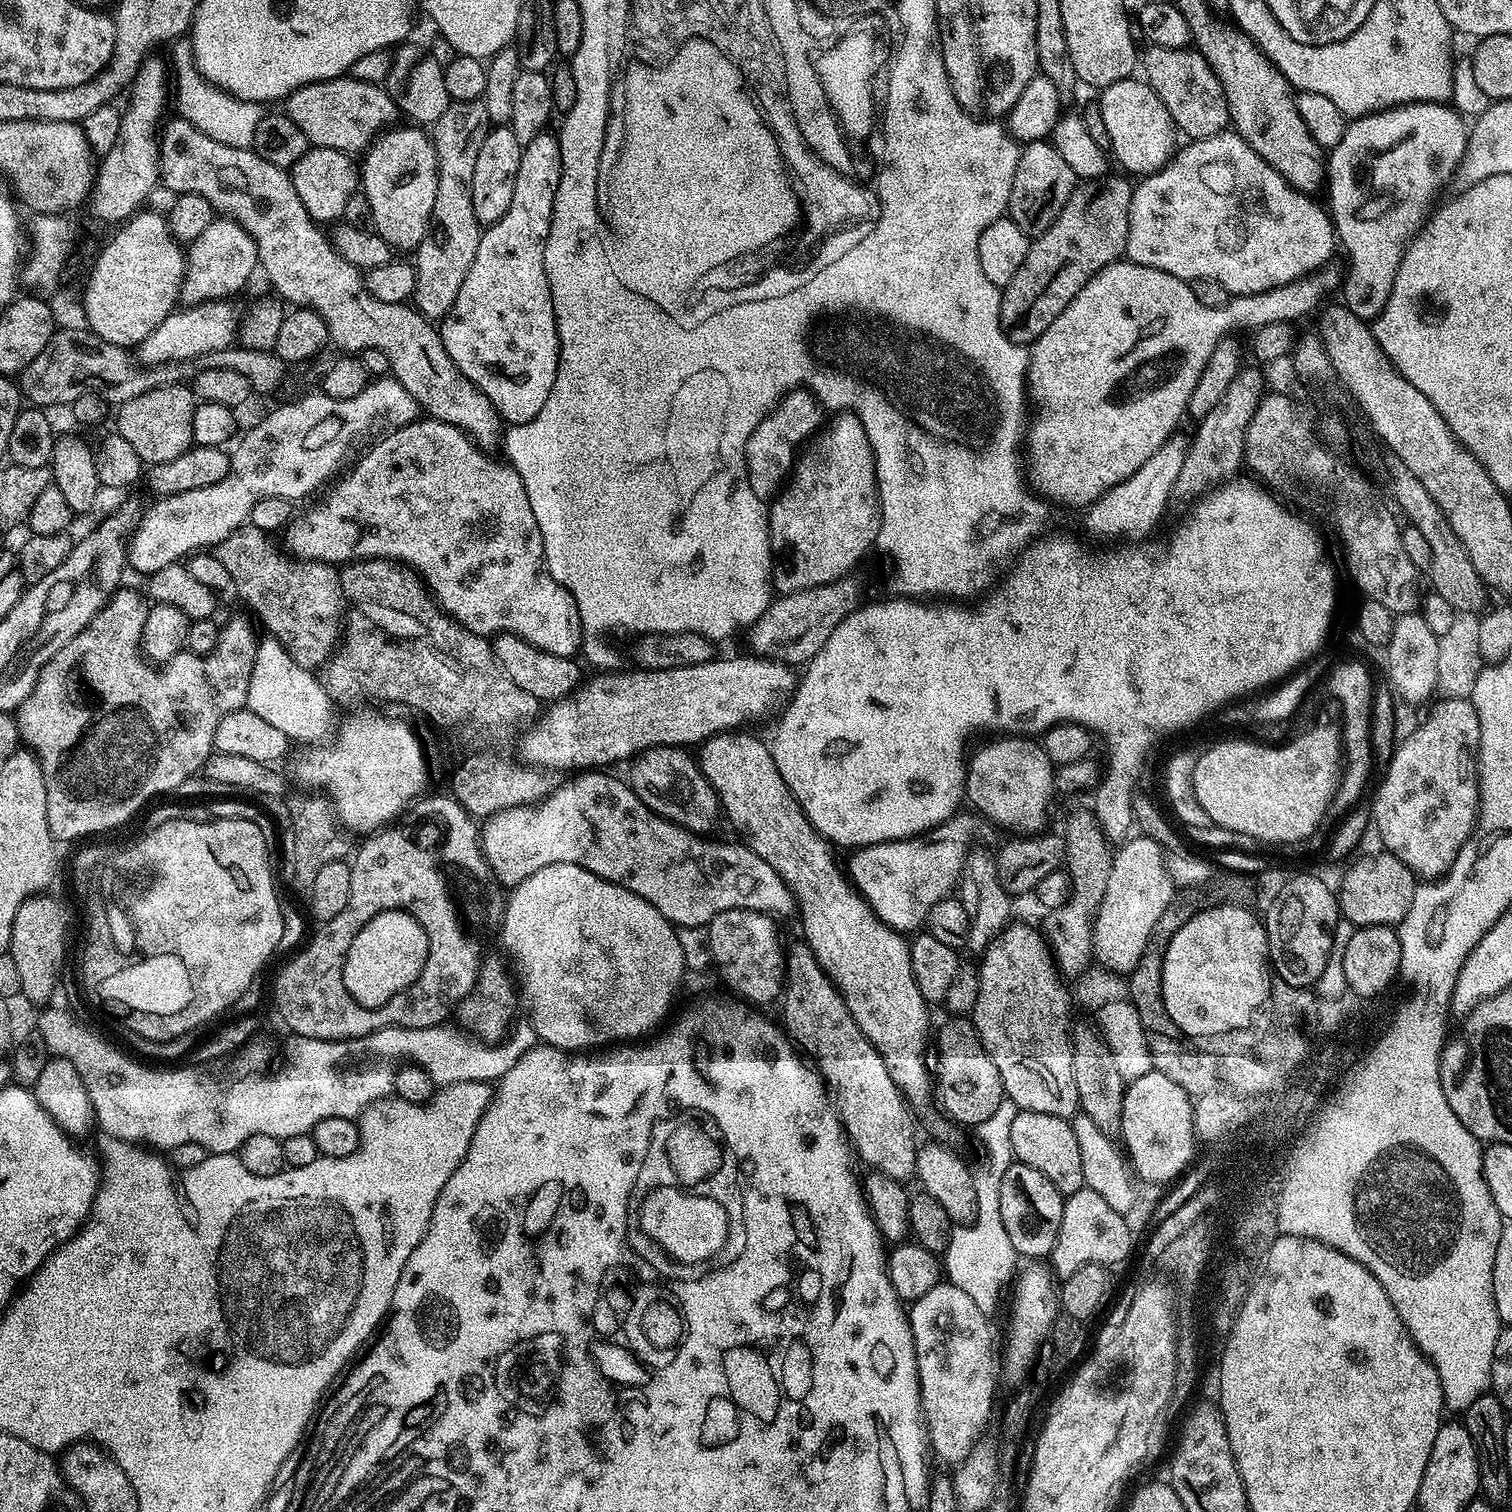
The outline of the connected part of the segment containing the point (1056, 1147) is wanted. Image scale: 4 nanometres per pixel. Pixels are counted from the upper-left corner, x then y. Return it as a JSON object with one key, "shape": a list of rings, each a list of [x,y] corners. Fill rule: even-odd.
{"shape":[[[1017,1111],[1010,1129],[1010,1146],[1012,1147],[1013,1157],[1019,1163],[1034,1166],[1034,1170],[1046,1174],[1046,1178],[1050,1178],[1050,1182],[1054,1182],[1054,1186],[1065,1198],[1086,1187],[1082,1174],[1082,1154],[1078,1150],[1078,1138],[1074,1138],[1074,1130],[1069,1121],[1054,1118],[1054,1114]]]}

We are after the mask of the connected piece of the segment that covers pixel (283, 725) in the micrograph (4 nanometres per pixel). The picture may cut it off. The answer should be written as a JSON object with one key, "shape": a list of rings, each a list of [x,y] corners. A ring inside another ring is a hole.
{"shape":[[[271,638],[261,639],[257,643],[255,660],[252,663],[246,706],[264,721],[270,722],[270,726],[282,730],[282,734],[286,734],[289,741],[296,743],[297,740],[300,744],[316,744],[319,740],[326,739],[332,732],[334,705],[323,683],[319,679],[316,681],[314,677],[316,676],[311,671],[298,666],[278,641]]]}

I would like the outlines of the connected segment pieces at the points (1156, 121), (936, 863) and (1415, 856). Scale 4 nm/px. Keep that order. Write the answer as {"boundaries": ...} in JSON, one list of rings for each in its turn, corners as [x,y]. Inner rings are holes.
{"boundaries":[[[[1136,79],[1119,80],[1103,89],[1099,93],[1098,107],[1102,122],[1106,122],[1106,134],[1110,134],[1110,152],[1114,160],[1116,155],[1116,160],[1125,168],[1121,168],[1125,173],[1143,178],[1159,172],[1171,161],[1177,147],[1178,132],[1166,106],[1162,106],[1162,98],[1158,98],[1158,94],[1154,94],[1154,90],[1143,79]]],[[[963,814],[951,816],[936,828],[931,828],[919,836],[912,836],[908,840],[887,840],[881,844],[869,844],[857,848],[848,860],[847,879],[852,888],[864,897],[874,910],[874,914],[883,924],[889,924],[892,929],[901,934],[915,933],[925,927],[930,913],[938,902],[949,899],[954,889],[959,885],[964,867],[970,859],[968,847],[972,844],[972,820]]],[[[1450,698],[1449,700],[1437,699],[1432,708],[1432,713],[1428,717],[1421,719],[1414,730],[1414,734],[1405,740],[1399,741],[1395,745],[1395,751],[1391,756],[1391,760],[1386,764],[1388,773],[1384,776],[1384,781],[1380,784],[1380,789],[1376,792],[1376,801],[1372,804],[1372,816],[1374,827],[1377,834],[1380,835],[1383,847],[1391,852],[1393,856],[1406,865],[1412,872],[1416,873],[1420,878],[1439,878],[1448,869],[1452,867],[1452,863],[1456,860],[1456,855],[1462,850],[1462,846],[1470,839],[1473,832],[1477,831],[1478,821],[1481,818],[1481,773],[1478,767],[1478,753],[1480,751],[1480,718],[1478,710],[1472,705],[1471,699]]]]}

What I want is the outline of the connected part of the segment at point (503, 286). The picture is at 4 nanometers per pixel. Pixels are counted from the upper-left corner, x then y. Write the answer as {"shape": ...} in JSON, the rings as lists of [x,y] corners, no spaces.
{"shape":[[[548,130],[540,132],[538,138],[523,145],[510,210],[506,210],[498,222],[487,225],[481,231],[478,254],[474,262],[470,262],[470,271],[462,281],[462,290],[458,290],[454,306],[438,328],[446,354],[450,354],[454,366],[458,366],[458,370],[462,370],[462,374],[477,384],[486,398],[490,398],[501,421],[508,426],[530,422],[530,418],[542,410],[546,398],[550,398],[554,374],[558,374],[560,339],[550,282],[546,278],[544,247],[550,234],[554,194],[558,194],[558,182],[562,178],[562,154],[559,139],[550,133]]]}

